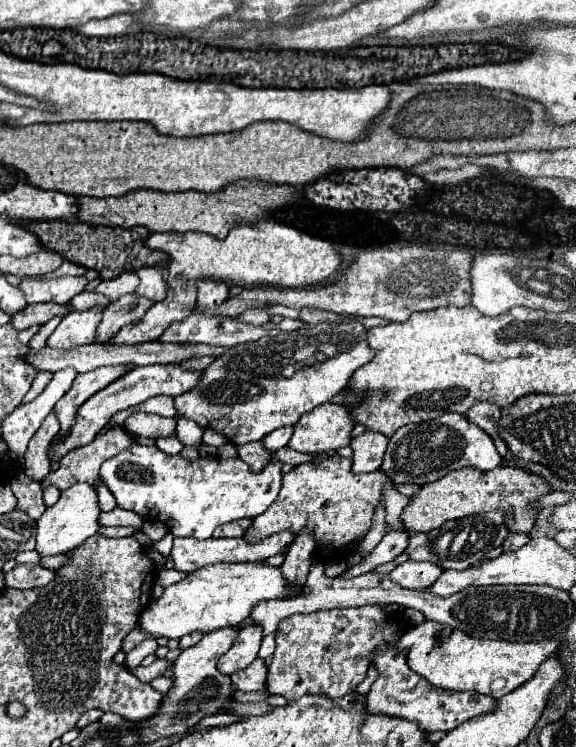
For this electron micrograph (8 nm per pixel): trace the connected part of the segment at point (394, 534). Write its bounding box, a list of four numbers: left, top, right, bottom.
[341,531,410,577]

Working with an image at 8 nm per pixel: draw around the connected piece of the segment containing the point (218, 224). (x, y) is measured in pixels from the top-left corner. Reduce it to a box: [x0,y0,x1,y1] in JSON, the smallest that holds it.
[76,181,298,239]

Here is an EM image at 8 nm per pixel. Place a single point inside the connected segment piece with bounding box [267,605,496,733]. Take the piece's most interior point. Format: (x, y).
(327, 653)

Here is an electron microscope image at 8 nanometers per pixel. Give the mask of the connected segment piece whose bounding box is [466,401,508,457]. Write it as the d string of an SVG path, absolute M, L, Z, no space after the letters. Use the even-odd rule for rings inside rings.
M484 401L476 403L476 405L466 413L468 421L474 423L474 425L478 425L480 429L484 429L484 431L494 439L498 453L500 453L502 457L506 457L506 453L508 453L506 443L504 443L504 441L498 437L498 433L496 433L498 415L500 415L500 407L494 405L494 403L484 403Z

